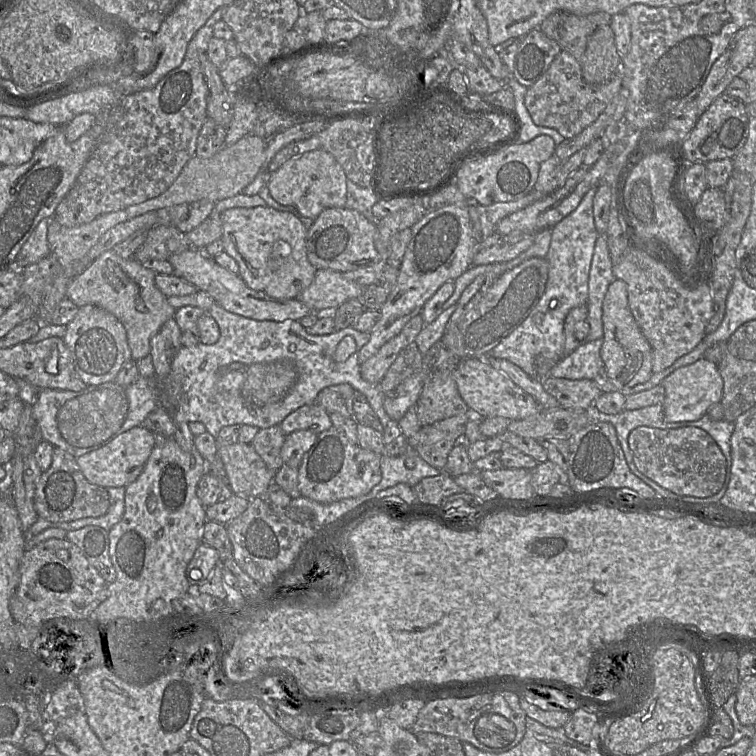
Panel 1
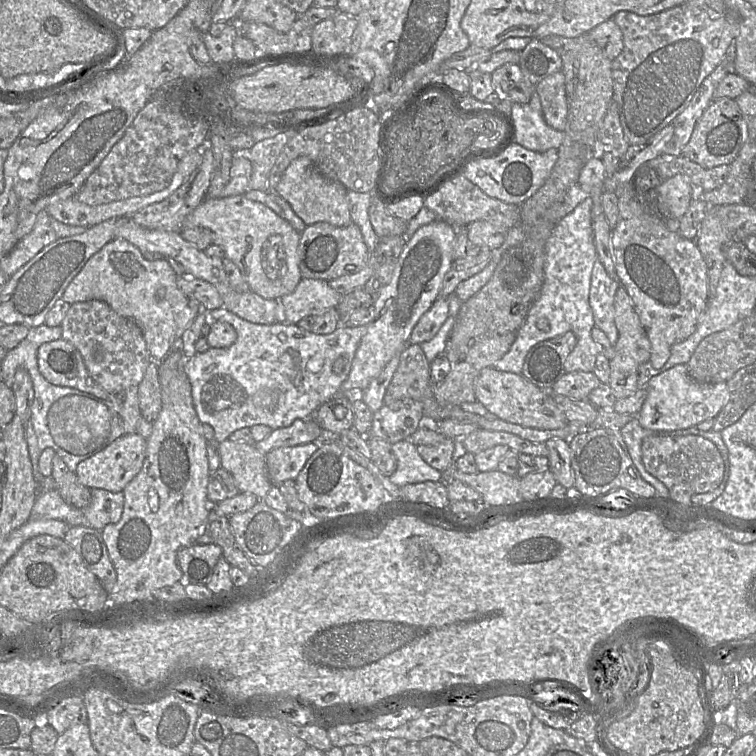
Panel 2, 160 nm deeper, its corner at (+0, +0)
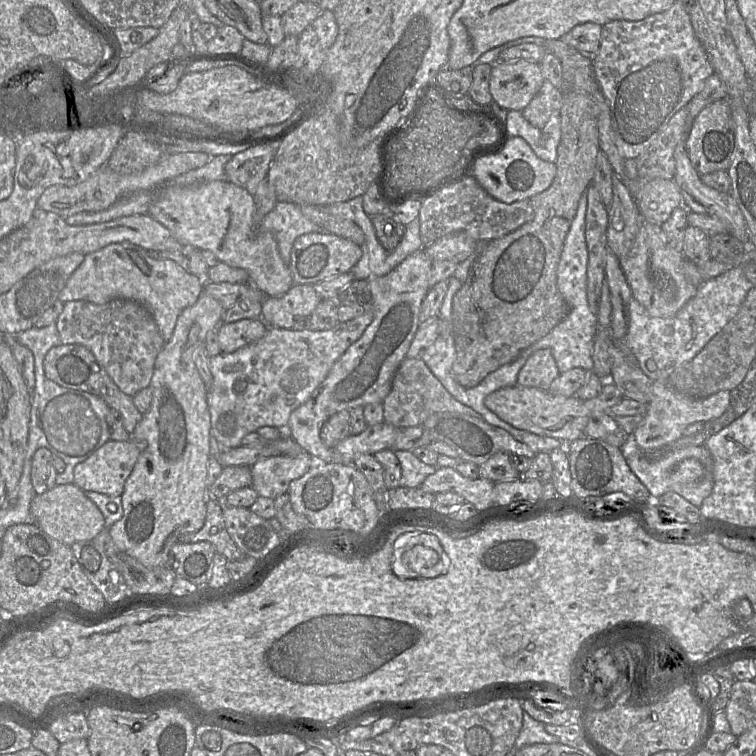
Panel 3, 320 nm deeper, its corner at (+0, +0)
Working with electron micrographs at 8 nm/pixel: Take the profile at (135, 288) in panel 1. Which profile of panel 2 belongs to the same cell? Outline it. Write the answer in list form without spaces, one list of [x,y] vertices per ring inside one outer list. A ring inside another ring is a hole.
[[[114,238],[94,254],[65,289],[62,299],[70,305],[89,300],[107,303],[120,316],[133,320],[142,330],[151,358],[162,361],[170,351],[179,346],[183,332],[201,311],[200,303],[185,295],[176,284],[178,275],[165,259],[147,260],[142,251],[123,238]]]

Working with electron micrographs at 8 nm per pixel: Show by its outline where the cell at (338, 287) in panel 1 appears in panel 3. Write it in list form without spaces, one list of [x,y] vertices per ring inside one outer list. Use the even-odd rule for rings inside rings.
[[[294,284],[285,294],[263,300],[261,319],[269,327],[290,329],[300,319],[309,317],[321,300],[313,285]]]

